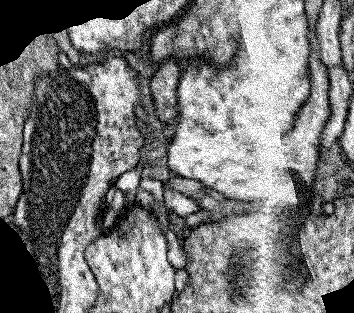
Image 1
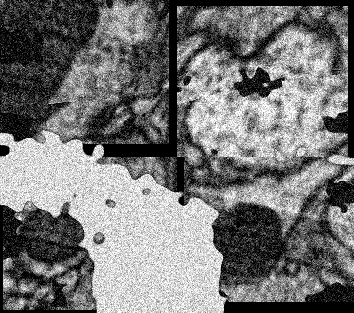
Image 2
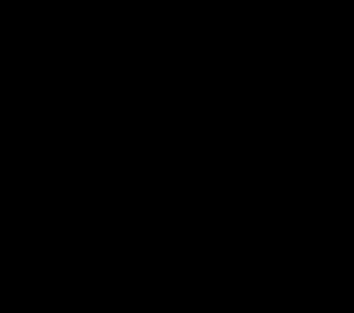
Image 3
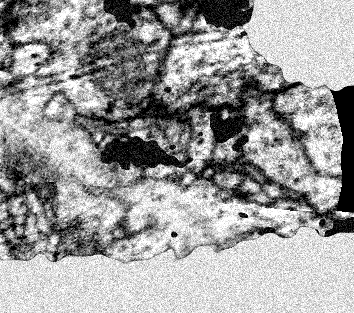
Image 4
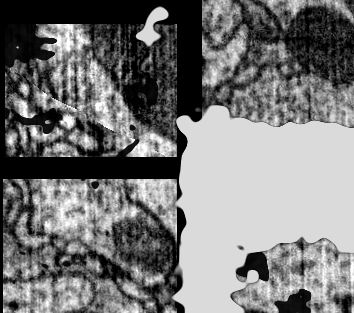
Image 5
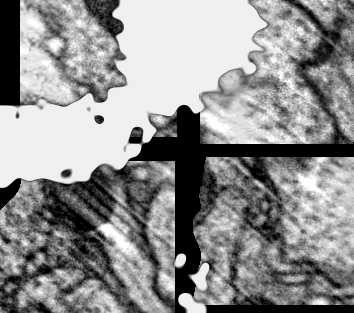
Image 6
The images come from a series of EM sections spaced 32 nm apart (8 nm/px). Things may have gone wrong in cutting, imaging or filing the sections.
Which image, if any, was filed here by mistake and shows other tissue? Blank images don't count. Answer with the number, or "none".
4

